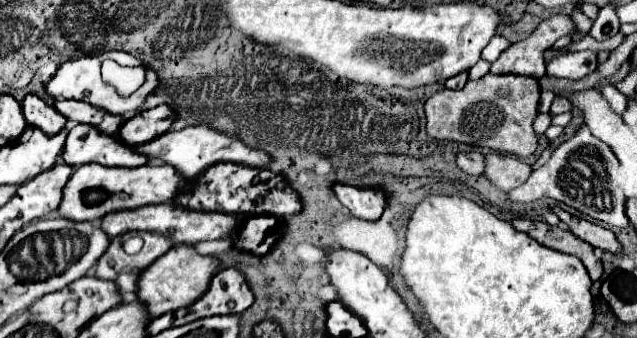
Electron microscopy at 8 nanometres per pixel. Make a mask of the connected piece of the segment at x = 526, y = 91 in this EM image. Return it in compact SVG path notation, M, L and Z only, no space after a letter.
M486 73L478 81L468 81L464 89L458 89L458 91L442 89L434 93L424 105L426 121L428 121L426 131L434 139L450 139L450 141L466 143L466 145L480 145L480 147L488 147L500 153L510 153L518 159L526 159L538 149L536 133L532 129L532 121L538 113L538 99L540 99L540 85L534 77Z

